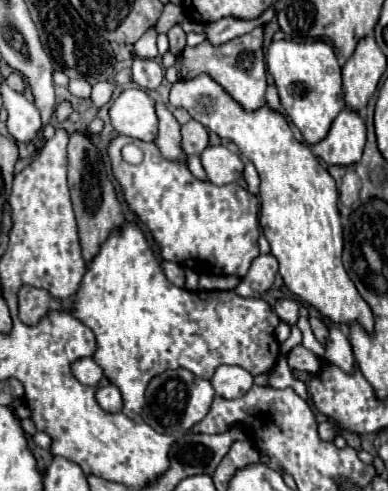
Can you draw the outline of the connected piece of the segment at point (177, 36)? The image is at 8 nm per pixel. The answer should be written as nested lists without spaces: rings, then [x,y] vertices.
[[[175,25],[175,27],[169,29],[167,35],[169,35],[169,51],[179,55],[183,51],[183,47],[185,47],[185,33],[183,33],[183,29],[179,25]]]

